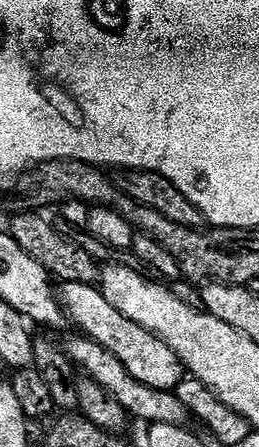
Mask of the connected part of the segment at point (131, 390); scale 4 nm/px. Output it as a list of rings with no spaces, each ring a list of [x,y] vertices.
[[[76,336],[63,341],[65,353],[86,378],[93,380],[107,395],[117,400],[125,408],[130,418],[138,417],[139,420],[149,425],[167,423],[185,427],[190,424],[188,422],[191,421],[189,409],[183,403],[177,405],[179,399],[176,398],[173,391],[159,391],[155,387],[147,387],[147,383],[139,383],[139,379],[135,379],[135,375],[131,375],[131,371],[127,371],[127,367],[123,367],[123,363],[119,363],[119,359],[111,355],[111,351],[107,351],[107,347],[95,343],[90,337]]]

